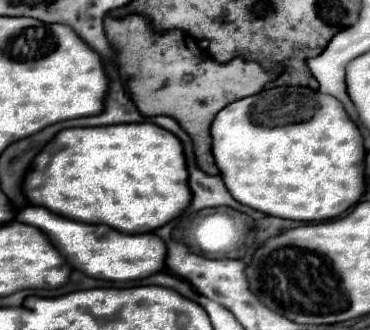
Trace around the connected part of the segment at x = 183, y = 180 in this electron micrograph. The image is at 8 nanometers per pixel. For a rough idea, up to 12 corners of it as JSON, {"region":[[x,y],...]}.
{"region":[[147,121],[59,131],[31,205],[121,233],[191,201],[179,139]]}

